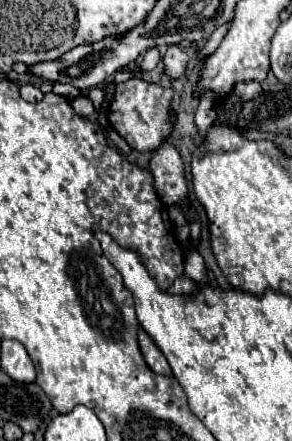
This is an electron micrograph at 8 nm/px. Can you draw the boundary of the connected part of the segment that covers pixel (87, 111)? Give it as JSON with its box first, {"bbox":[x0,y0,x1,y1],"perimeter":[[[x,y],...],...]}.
{"bbox":[71,95,95,117],"perimeter":[[[79,95],[77,99],[73,99],[73,101],[71,101],[71,107],[73,107],[73,111],[75,111],[77,115],[81,115],[81,117],[89,117],[89,115],[95,111],[93,103],[91,103],[87,97],[83,97],[83,95]]]}

